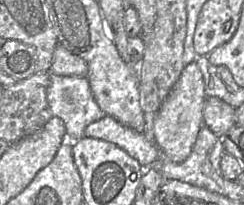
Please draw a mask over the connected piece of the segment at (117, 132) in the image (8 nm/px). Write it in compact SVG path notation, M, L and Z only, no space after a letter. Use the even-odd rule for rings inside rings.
M111 116L90 123L83 136L113 143L126 151L142 167L159 164L160 149L144 133L126 127Z

